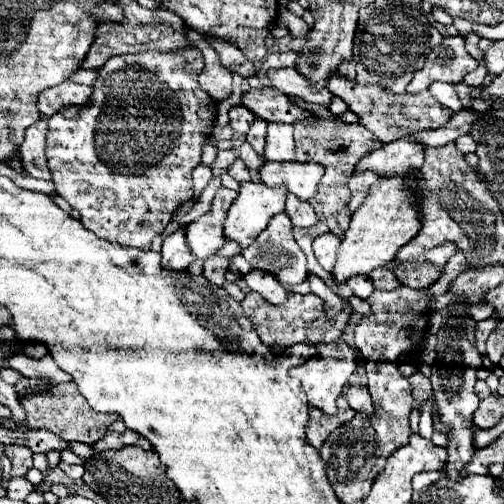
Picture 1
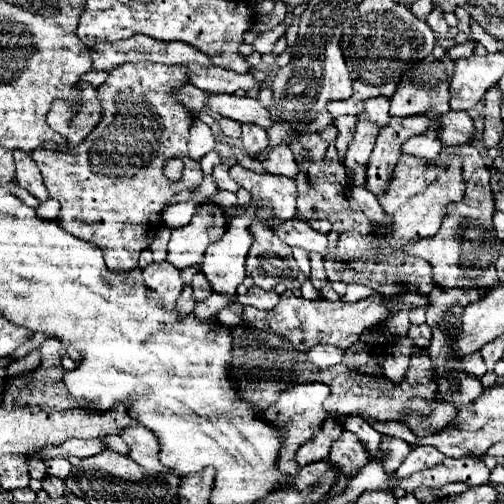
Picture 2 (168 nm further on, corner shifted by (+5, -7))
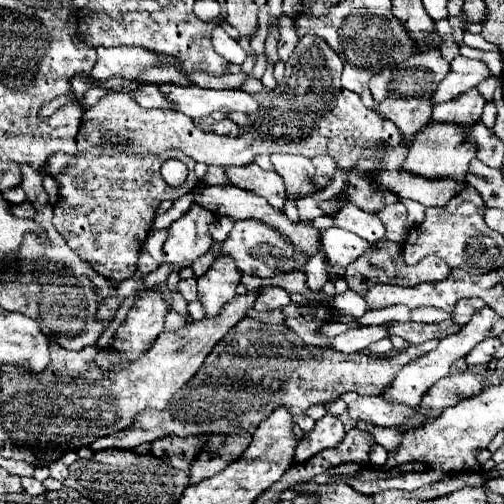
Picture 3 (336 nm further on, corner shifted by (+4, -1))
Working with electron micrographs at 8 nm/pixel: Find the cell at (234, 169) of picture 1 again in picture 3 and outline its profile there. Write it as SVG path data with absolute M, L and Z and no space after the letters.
M209 166L207 174L203 176L201 182L207 184L207 186L227 186L229 184L229 180L225 176L225 170L221 166Z

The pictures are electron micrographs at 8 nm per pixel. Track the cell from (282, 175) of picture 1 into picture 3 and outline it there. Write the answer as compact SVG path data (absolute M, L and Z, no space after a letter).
M249 164L243 168L237 166L225 168L225 174L229 178L229 184L255 192L263 196L275 210L283 210L287 196L285 196L283 178L277 172L265 172L257 164Z

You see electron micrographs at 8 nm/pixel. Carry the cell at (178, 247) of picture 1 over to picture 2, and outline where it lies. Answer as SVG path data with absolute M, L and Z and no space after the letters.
M168 260L164 262L152 262L144 268L144 284L152 290L156 290L164 298L164 308L174 310L176 300L182 292L182 276L180 270L174 268Z

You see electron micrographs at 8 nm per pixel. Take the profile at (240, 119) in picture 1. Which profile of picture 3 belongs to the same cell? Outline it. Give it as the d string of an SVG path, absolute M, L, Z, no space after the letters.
M225 118L221 122L213 122L213 132L221 136L239 136L239 126L229 118Z

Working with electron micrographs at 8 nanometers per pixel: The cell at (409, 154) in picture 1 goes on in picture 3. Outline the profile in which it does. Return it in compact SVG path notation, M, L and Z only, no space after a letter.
M477 88L463 92L459 98L451 102L437 104L433 108L431 120L443 120L443 122L457 122L463 126L469 126L471 122L481 118L481 110L485 106L485 98L479 94Z

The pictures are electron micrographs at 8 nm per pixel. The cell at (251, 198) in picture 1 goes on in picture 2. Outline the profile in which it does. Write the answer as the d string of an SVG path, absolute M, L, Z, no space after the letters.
M250 202L248 206L242 206L242 208L240 208L240 214L236 214L236 216L230 218L230 224L228 224L224 236L222 236L218 242L214 242L214 244L208 246L206 256L204 256L204 260L202 260L202 272L206 274L206 278L208 278L208 282L212 284L214 292L224 292L224 294L234 296L234 294L236 294L236 288L242 284L242 280L244 280L244 276L246 276L246 272L244 272L246 254L248 254L250 244L252 244L252 240L254 240L254 234L250 232L250 224L258 218L256 214L258 214L260 210L262 210L262 208L258 208L258 204L254 204L254 202Z

